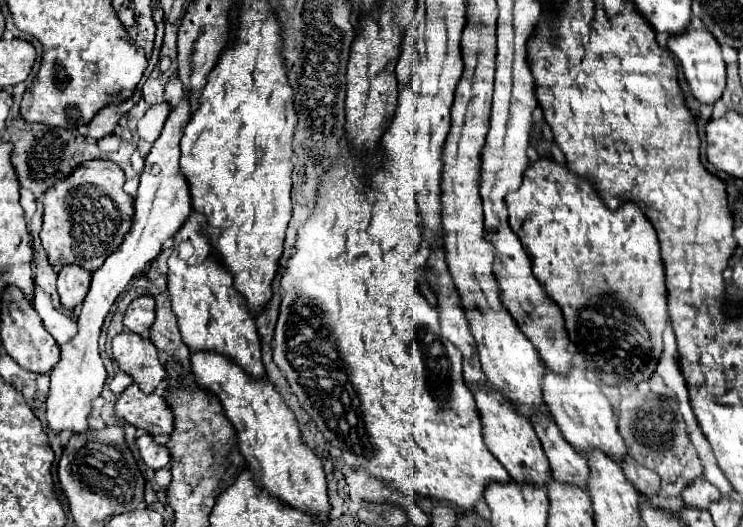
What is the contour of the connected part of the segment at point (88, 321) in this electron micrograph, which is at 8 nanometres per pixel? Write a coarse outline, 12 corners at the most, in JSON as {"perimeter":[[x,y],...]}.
{"perimeter":[[189,101],[145,157],[133,227],[93,273],[79,331],[51,371],[47,427],[89,431],[97,347],[127,283],[191,213],[179,171]]}

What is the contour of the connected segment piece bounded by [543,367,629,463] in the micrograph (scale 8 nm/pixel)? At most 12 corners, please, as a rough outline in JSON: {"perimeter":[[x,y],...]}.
{"perimeter":[[547,369],[543,399],[575,451],[629,457],[607,397],[585,371]]}

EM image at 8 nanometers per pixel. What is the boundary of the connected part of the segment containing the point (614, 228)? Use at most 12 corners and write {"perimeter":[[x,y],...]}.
{"perimeter":[[553,157],[505,195],[585,367],[637,385],[669,315],[659,239]]}

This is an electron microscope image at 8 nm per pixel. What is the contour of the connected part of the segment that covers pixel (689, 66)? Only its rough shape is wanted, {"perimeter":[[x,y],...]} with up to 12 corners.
{"perimeter":[[705,29],[669,37],[693,97],[725,89],[721,45]]}

